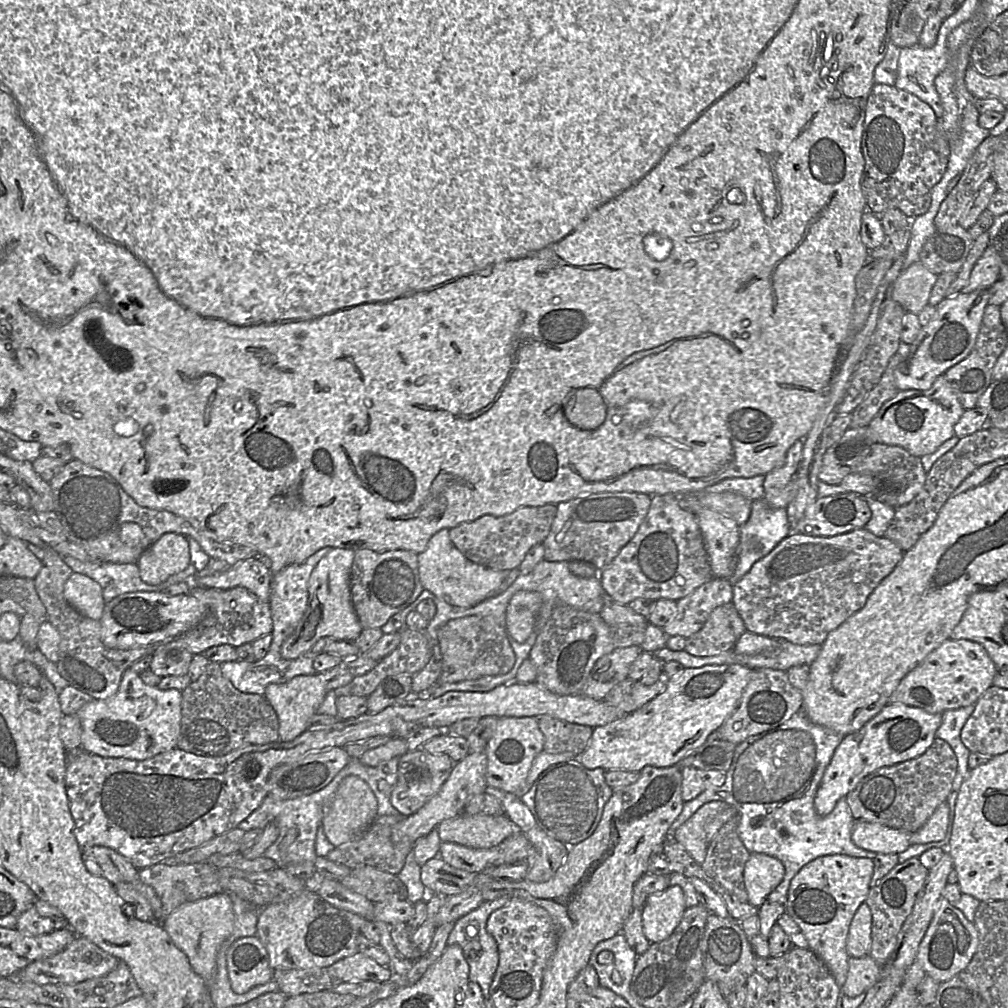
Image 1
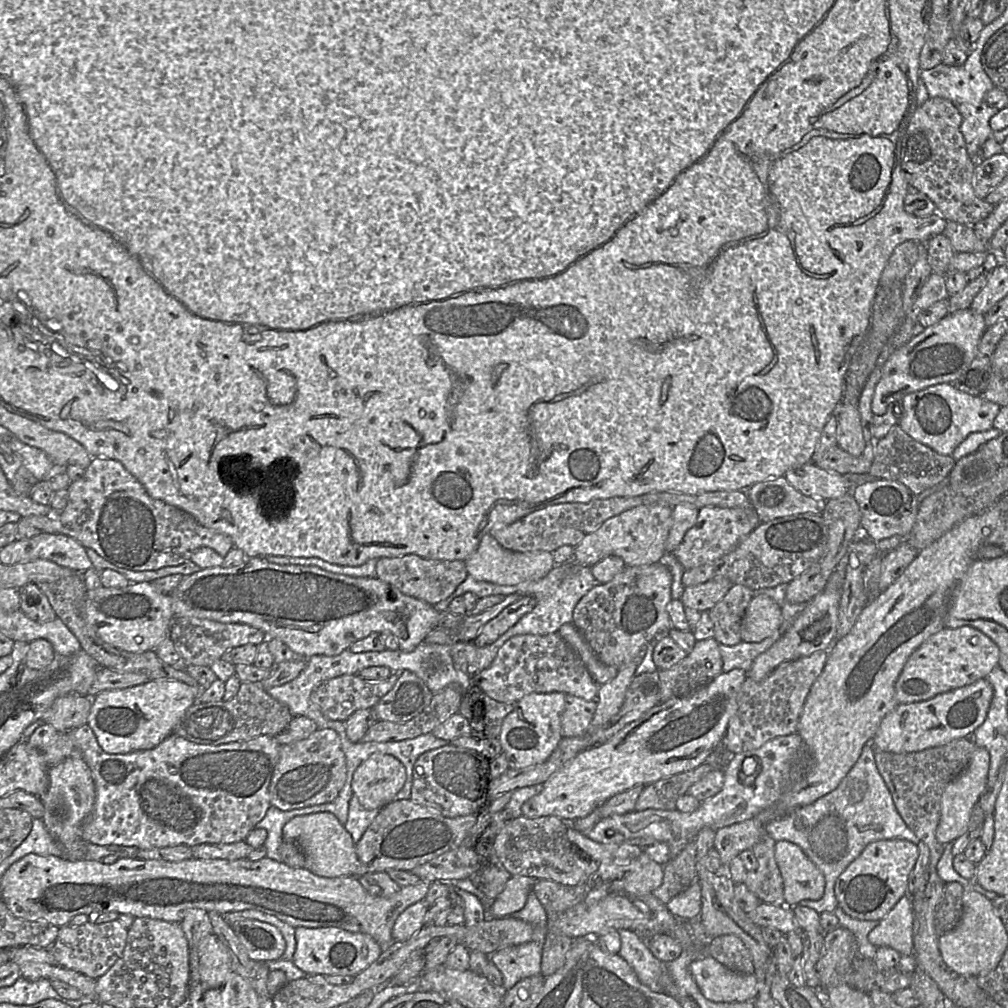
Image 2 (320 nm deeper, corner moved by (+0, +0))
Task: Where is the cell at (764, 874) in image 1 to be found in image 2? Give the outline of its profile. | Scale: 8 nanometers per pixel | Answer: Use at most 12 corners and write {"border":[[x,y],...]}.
{"border":[[776,841],[785,905],[819,900],[825,877],[802,849]]}

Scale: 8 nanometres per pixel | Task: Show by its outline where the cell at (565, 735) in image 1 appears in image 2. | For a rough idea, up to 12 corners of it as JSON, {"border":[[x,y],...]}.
{"border":[[566,695],[562,713],[563,737],[588,730],[597,707]]}

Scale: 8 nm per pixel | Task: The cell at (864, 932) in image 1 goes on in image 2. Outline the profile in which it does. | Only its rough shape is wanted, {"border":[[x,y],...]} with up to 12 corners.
{"border":[[906,895],[868,934],[877,948],[914,953],[912,898]]}

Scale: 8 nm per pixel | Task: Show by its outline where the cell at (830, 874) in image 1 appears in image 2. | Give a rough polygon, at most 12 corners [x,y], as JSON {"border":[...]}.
{"border":[[869,843],[835,882],[837,908],[880,921],[909,895],[918,846]]}

